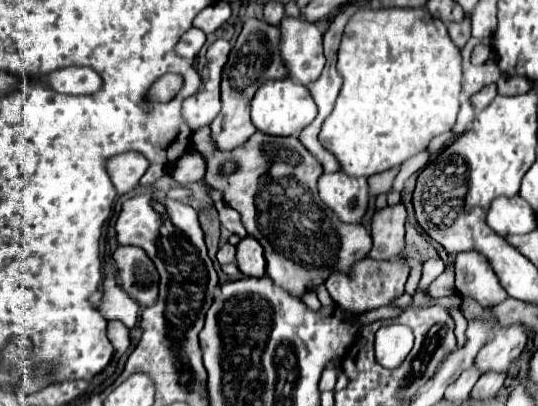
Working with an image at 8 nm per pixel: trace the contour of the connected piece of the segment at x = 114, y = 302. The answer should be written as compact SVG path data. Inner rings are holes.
M107 277L103 281L103 289L105 289L103 315L107 317L107 321L121 321L125 327L133 329L139 317L139 305L125 291L121 289L113 291L113 285L117 285L115 277Z

